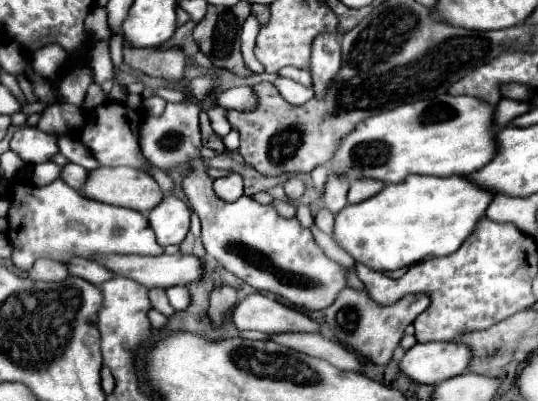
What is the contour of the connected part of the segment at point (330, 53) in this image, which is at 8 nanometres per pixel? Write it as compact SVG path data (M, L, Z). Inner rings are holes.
M324 32L314 40L310 62L316 98L326 96L326 90L338 70L340 70L340 40L336 38L336 34Z

